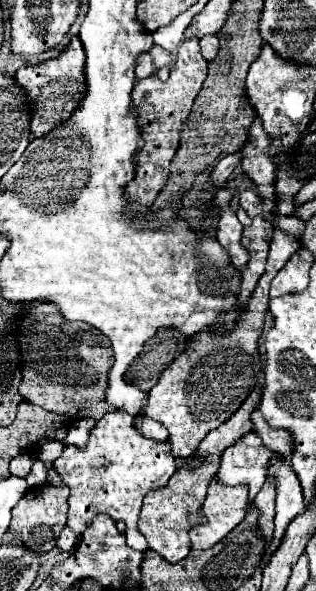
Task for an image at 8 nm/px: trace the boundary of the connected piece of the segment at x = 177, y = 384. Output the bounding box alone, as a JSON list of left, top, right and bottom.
[145,229,299,457]

